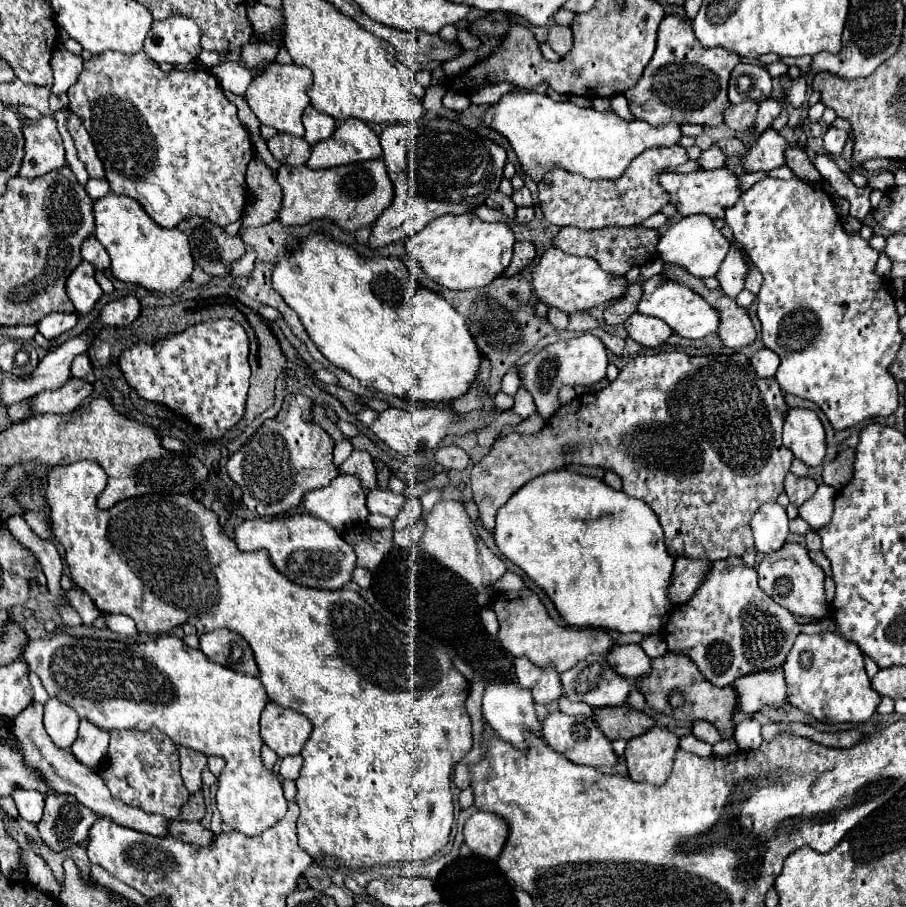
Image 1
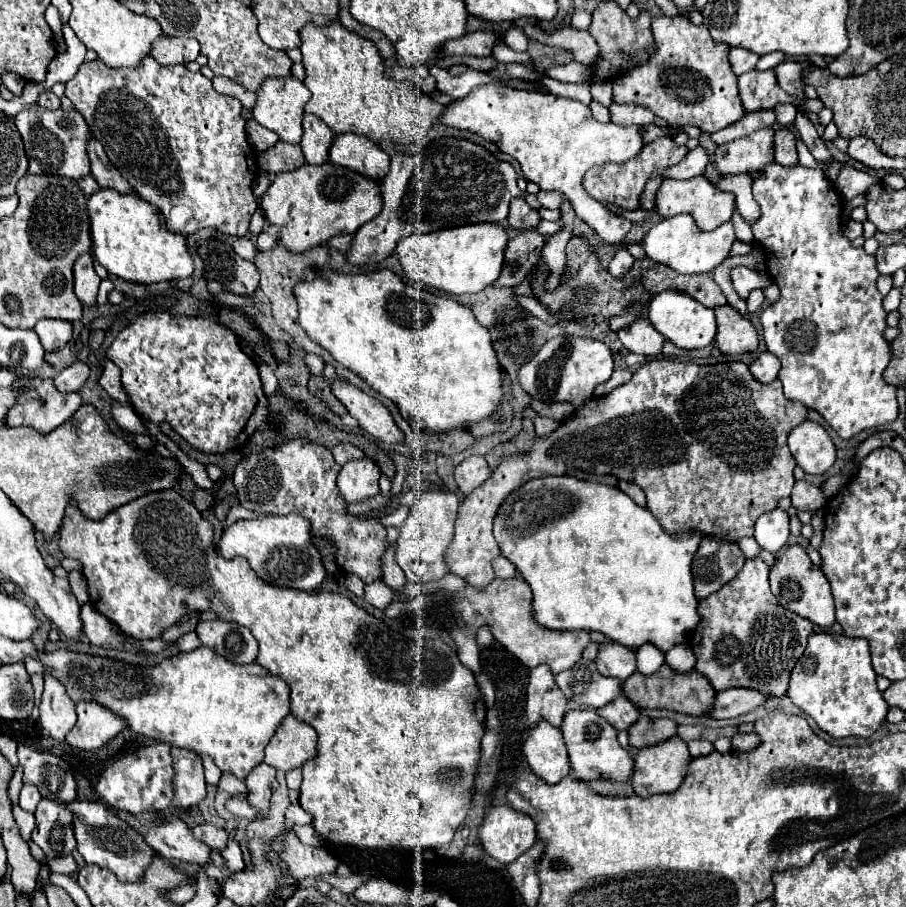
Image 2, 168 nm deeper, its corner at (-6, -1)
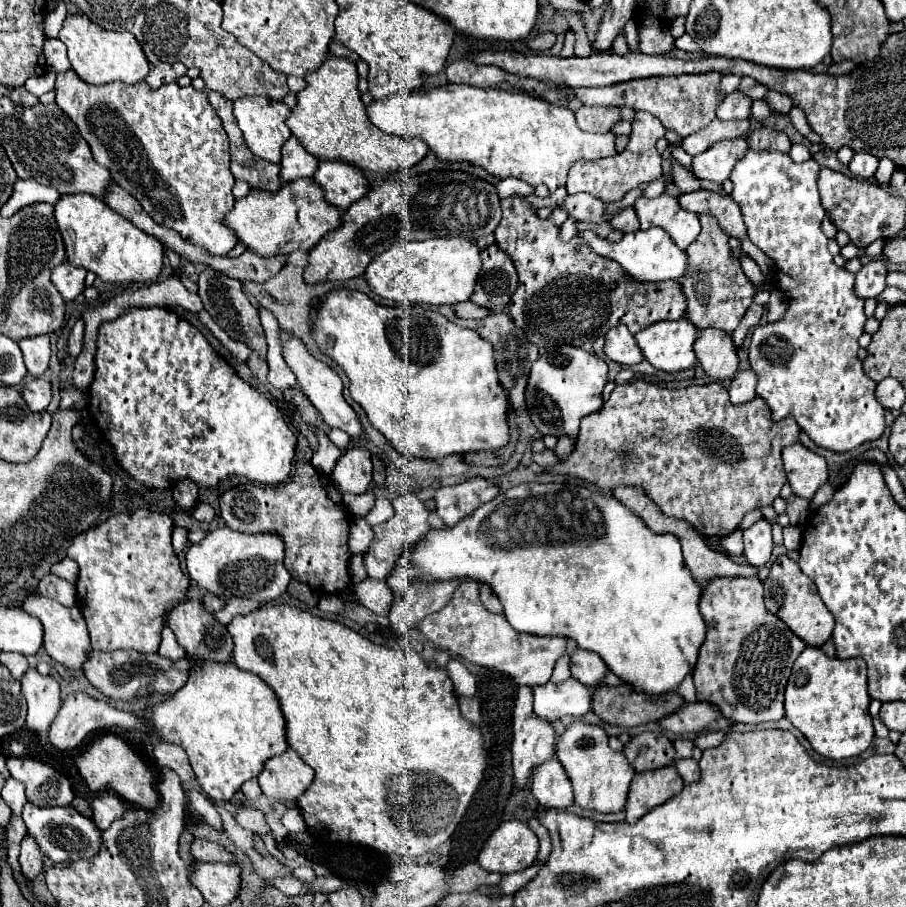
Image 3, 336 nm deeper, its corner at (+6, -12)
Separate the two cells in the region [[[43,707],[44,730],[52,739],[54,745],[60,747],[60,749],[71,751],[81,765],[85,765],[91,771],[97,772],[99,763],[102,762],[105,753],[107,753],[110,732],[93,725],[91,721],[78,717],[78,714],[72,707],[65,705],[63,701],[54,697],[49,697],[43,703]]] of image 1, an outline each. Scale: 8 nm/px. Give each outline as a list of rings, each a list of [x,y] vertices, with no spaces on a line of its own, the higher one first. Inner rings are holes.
[[[49,697],[43,707],[45,733],[50,736],[56,747],[70,750],[72,742],[76,739],[81,718],[72,707],[54,697]]]
[[[80,719],[77,726],[77,736],[72,746],[71,753],[80,761],[81,765],[97,772],[99,763],[107,753],[110,740],[110,732],[93,725],[91,721]]]

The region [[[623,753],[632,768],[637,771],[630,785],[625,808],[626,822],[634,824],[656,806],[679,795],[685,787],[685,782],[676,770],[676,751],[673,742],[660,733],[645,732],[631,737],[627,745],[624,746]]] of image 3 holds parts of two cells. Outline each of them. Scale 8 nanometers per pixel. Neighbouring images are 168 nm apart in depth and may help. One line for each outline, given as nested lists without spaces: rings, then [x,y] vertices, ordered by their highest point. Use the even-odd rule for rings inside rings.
[[[645,732],[631,737],[623,753],[637,773],[675,765],[673,742],[657,732]]]
[[[675,765],[662,769],[636,773],[628,792],[626,802],[626,822],[636,823],[646,813],[679,795],[685,787]]]

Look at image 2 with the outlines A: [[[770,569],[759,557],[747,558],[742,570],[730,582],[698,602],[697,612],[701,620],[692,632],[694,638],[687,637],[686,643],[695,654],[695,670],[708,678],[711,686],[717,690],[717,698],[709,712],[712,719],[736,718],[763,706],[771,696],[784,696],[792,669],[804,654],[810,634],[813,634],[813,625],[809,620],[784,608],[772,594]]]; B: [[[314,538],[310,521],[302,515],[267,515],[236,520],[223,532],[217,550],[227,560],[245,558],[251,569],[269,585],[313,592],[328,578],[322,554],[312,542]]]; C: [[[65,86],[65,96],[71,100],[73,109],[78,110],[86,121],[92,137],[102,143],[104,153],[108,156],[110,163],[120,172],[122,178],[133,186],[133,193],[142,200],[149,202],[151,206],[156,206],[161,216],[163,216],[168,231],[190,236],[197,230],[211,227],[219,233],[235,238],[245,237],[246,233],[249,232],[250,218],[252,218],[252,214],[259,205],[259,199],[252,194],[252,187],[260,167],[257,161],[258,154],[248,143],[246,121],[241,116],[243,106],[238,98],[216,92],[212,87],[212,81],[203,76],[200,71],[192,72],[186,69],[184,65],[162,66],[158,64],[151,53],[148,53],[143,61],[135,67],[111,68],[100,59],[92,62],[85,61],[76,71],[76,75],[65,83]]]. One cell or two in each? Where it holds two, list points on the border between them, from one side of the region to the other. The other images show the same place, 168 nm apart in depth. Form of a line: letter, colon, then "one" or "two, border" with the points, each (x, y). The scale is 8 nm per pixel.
A: two, border (717, 692), (735, 686), (756, 689), (771, 695)
B: one
C: one

